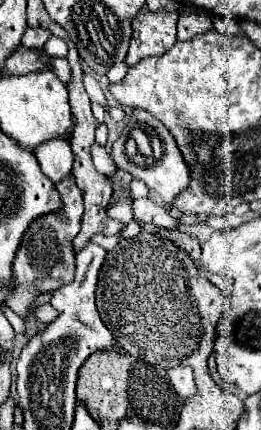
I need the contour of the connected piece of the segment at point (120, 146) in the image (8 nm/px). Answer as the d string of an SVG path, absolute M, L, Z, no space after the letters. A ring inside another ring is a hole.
M152 114L148 116L148 138L152 142L152 154L144 156L144 158L140 158L140 154L130 156L128 154L130 152L128 150L130 138L132 138L132 134L128 132L126 140L122 140L122 142L118 140L116 142L116 146L112 150L112 160L116 162L116 166L120 170L128 170L136 180L142 180L152 192L158 192L166 204L172 204L176 200L176 196L182 194L184 188L188 188L188 182L190 182L190 178L188 178L188 166L184 166L184 156L180 154L180 150L176 146L176 140L172 138L172 134L168 132L168 128L160 120L152 118Z

